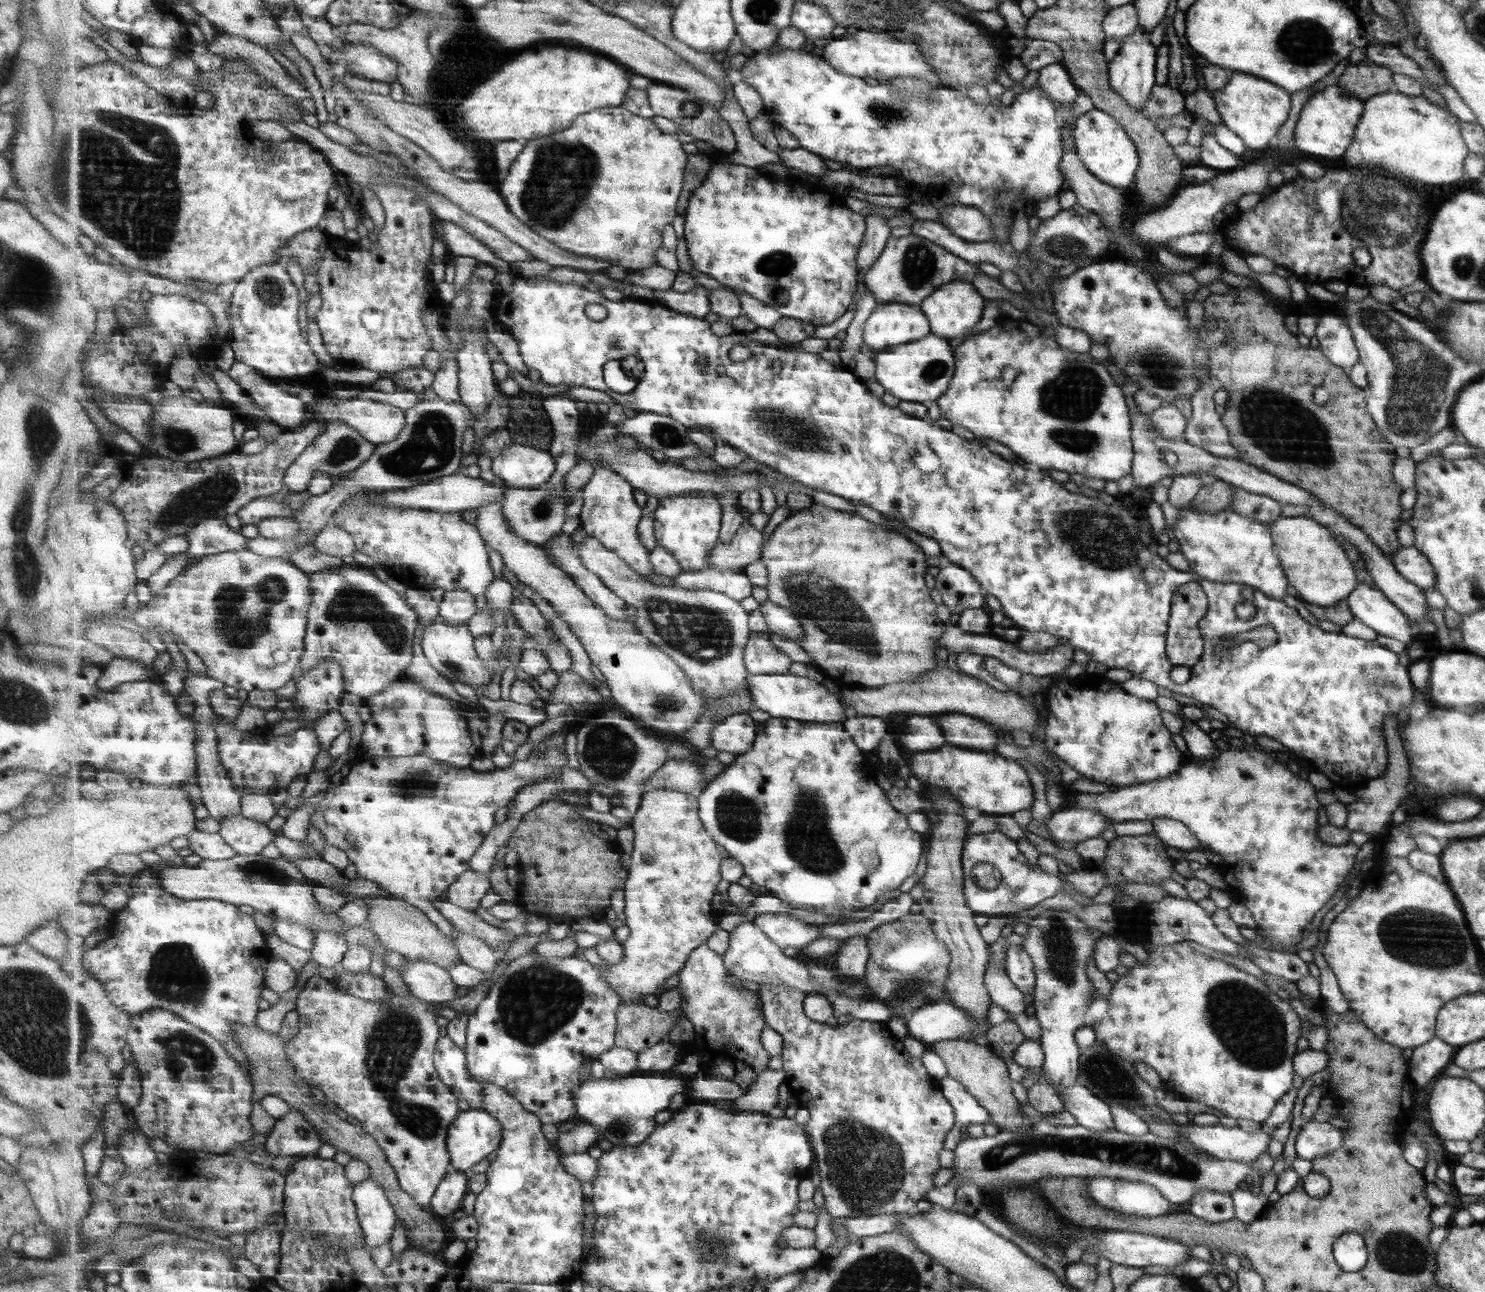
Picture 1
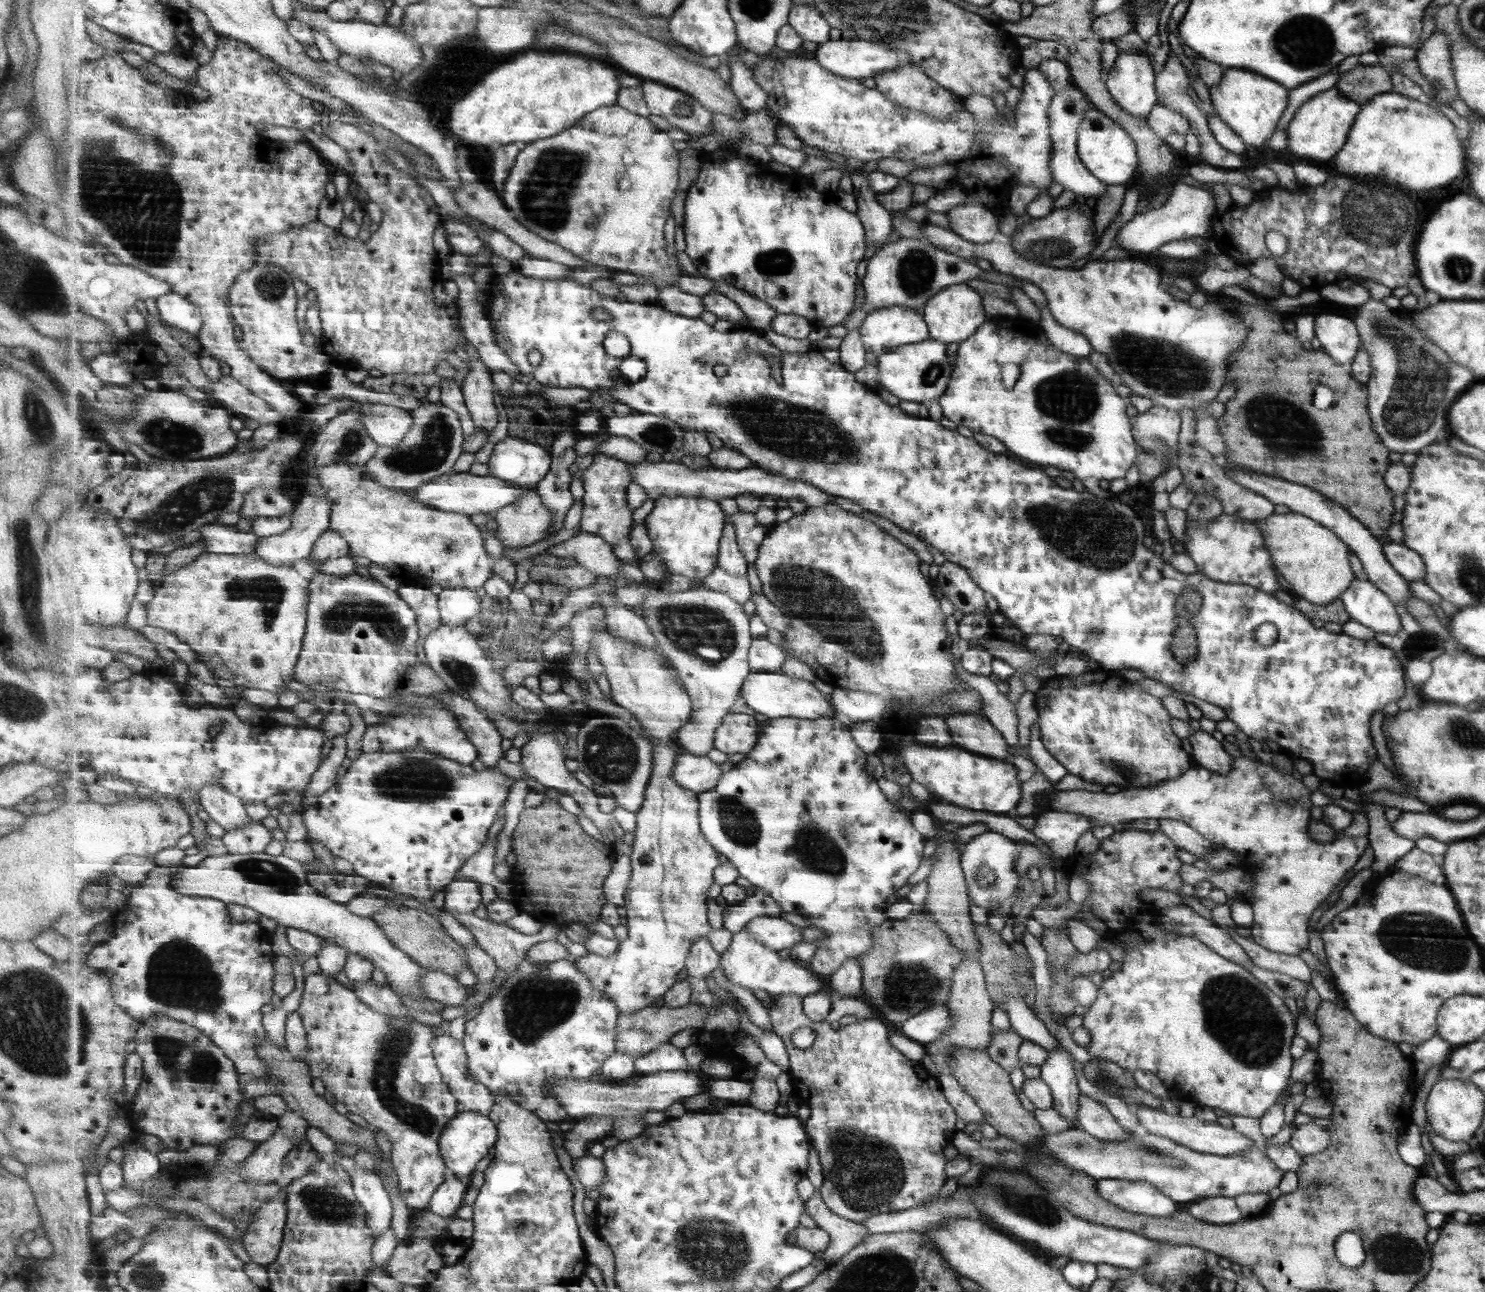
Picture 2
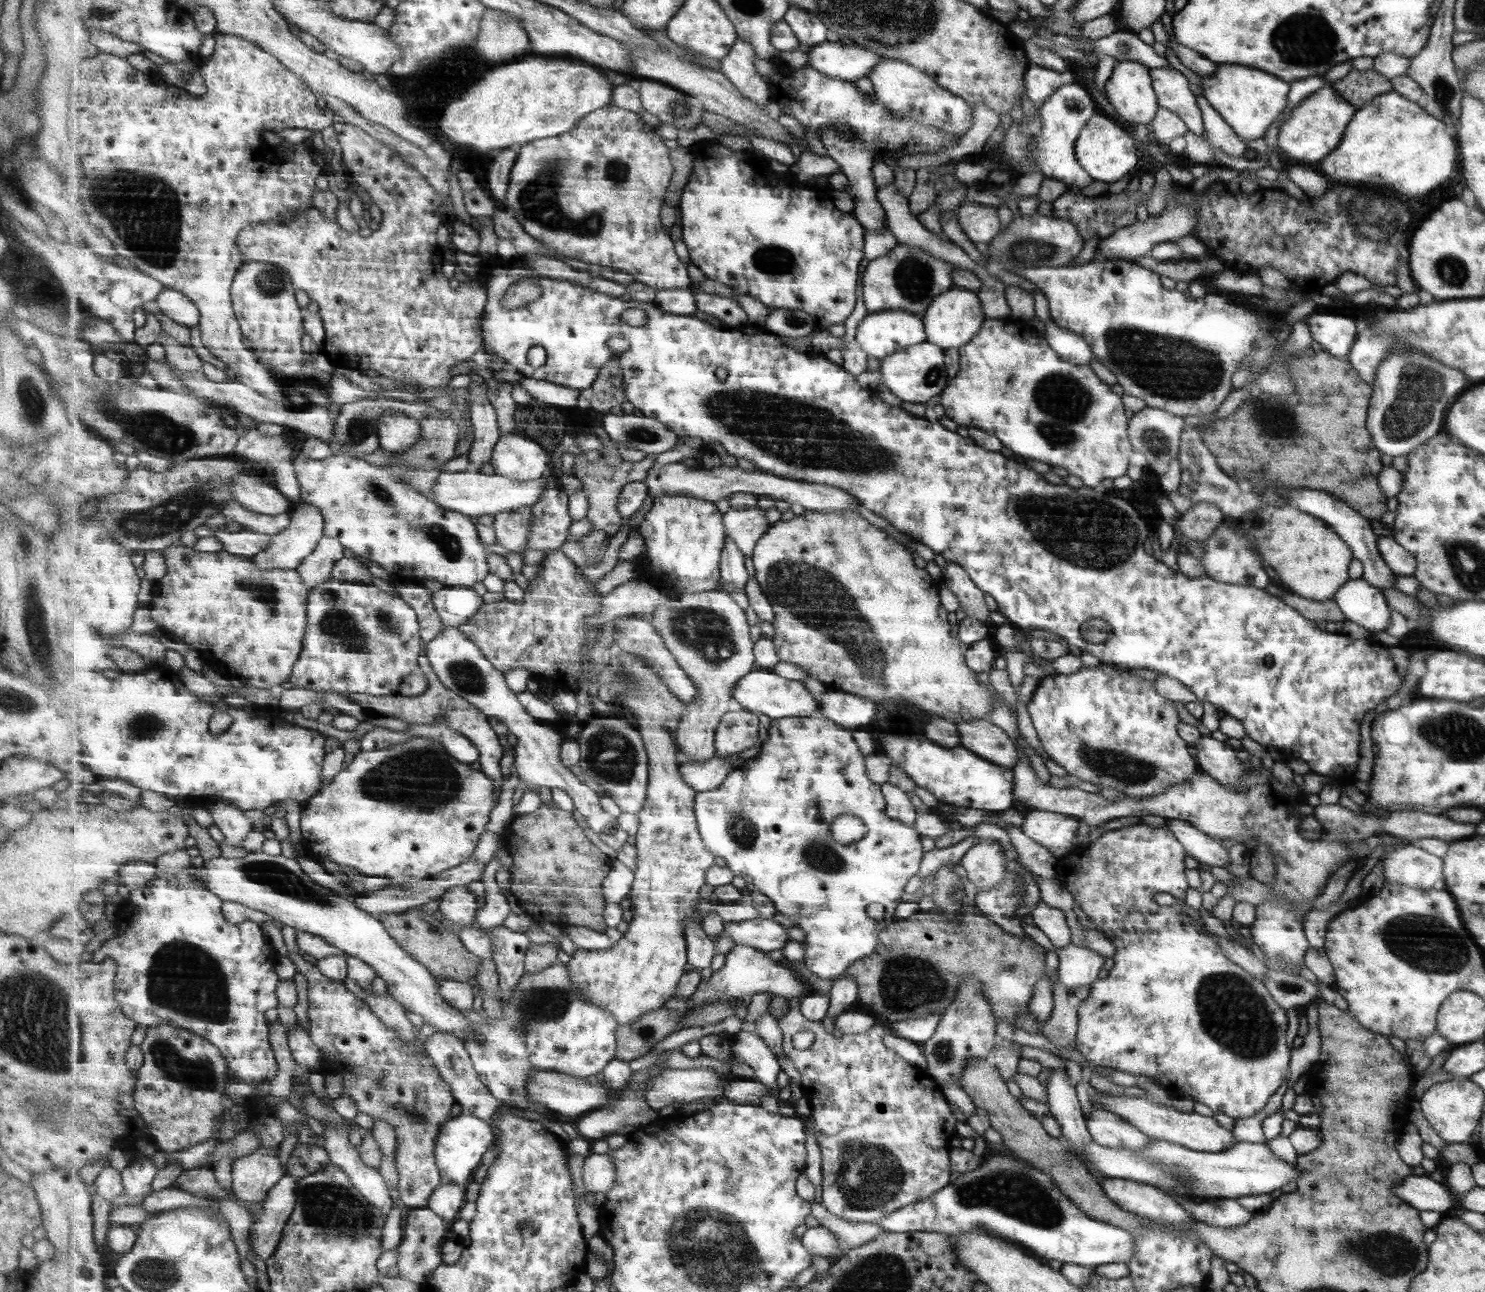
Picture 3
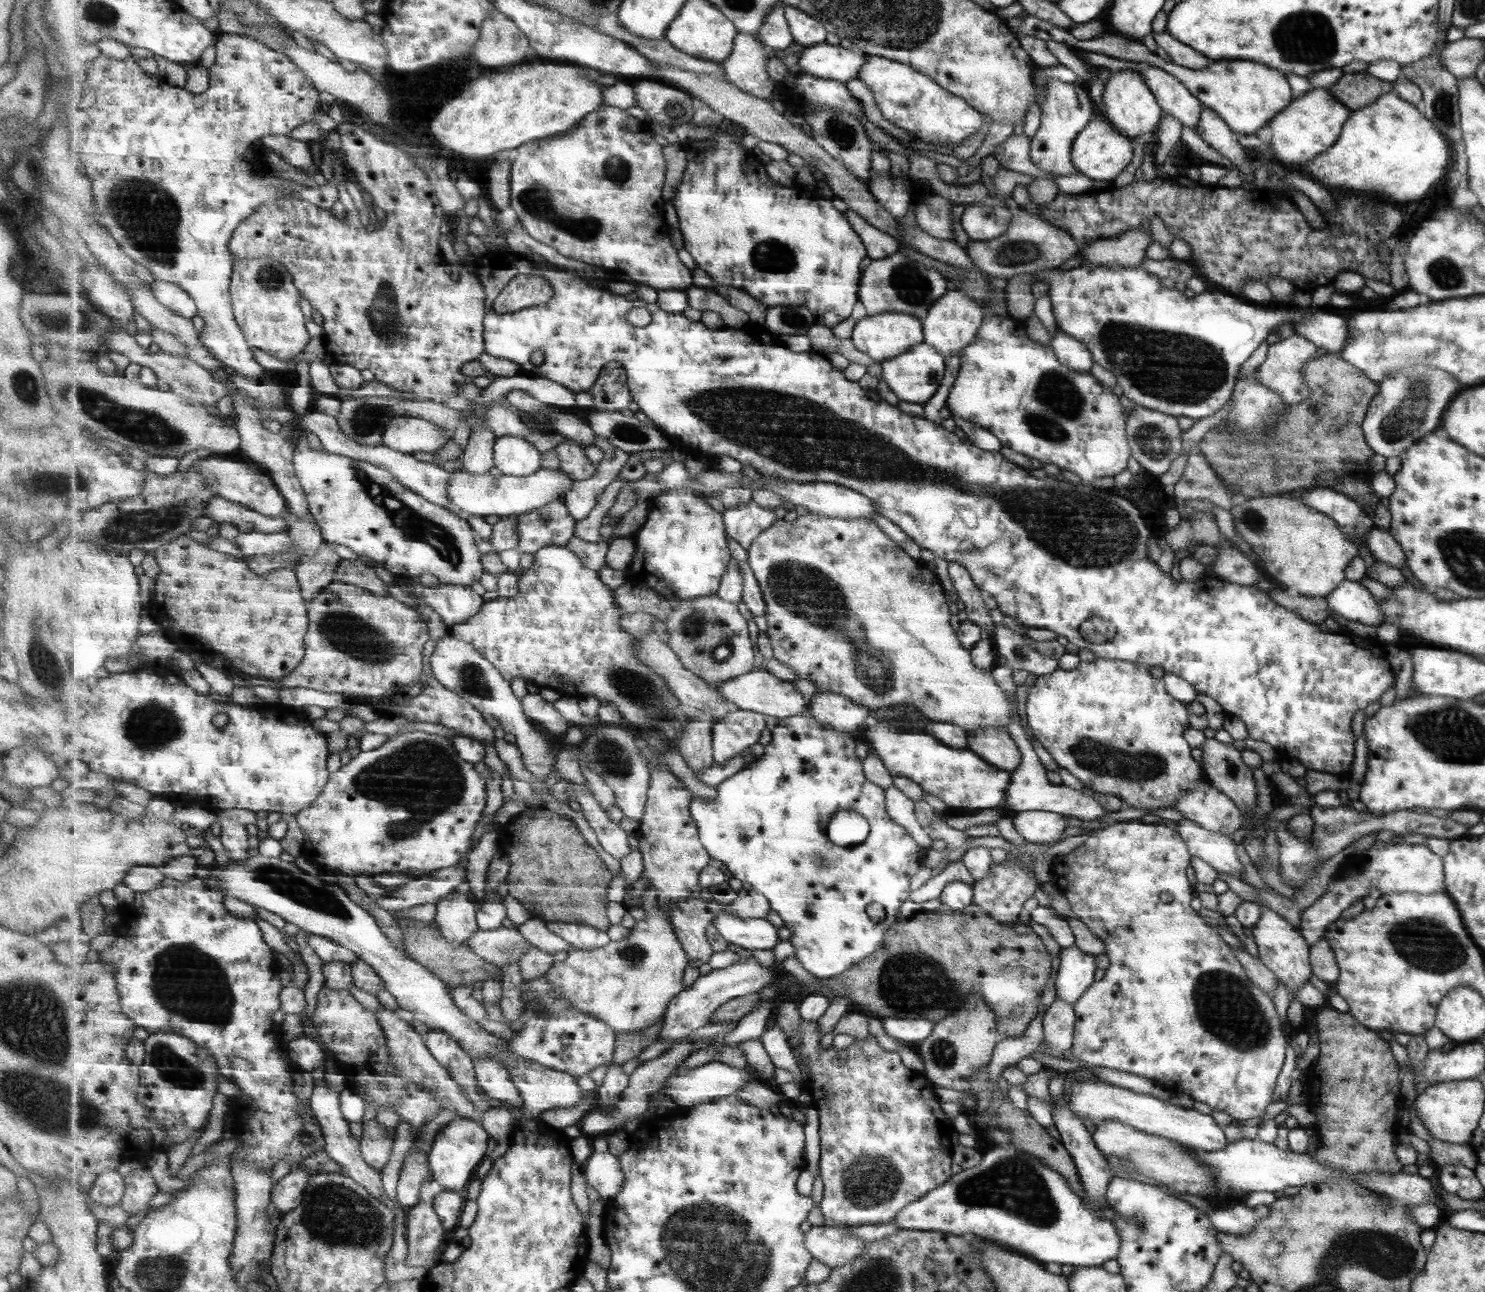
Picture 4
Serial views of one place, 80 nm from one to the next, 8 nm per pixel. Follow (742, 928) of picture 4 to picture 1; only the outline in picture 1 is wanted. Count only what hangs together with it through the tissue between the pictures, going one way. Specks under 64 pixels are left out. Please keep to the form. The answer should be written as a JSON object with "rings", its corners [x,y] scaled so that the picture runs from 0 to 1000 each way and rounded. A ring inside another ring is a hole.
{"rings":[[[515,707],[508,711],[510,716],[523,732],[527,735],[539,735],[546,728],[552,726],[552,717],[538,714],[530,707]]]}

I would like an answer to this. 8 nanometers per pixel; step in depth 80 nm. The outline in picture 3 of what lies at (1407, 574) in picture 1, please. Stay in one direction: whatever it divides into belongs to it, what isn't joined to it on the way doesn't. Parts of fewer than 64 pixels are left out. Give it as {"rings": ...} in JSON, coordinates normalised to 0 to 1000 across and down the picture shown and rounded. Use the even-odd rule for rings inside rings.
{"rings":[[[927,415],[926,421],[933,438],[939,444],[951,445],[953,443],[954,433],[937,415]]]}

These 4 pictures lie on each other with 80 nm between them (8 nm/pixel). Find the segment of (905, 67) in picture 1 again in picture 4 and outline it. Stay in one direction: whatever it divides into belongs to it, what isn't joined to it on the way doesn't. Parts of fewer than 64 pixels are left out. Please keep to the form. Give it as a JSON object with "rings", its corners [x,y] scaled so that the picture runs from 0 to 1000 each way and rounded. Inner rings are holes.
{"rings":[[[557,33],[543,36],[538,43],[539,57],[568,64],[578,60],[582,47],[582,40]]]}

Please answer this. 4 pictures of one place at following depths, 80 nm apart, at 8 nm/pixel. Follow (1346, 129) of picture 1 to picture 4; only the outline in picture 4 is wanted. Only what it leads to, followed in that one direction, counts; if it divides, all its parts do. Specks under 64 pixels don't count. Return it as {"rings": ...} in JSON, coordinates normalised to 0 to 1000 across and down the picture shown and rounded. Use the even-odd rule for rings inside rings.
{"rings":[[[892,68],[881,69],[871,76],[869,80],[862,85],[853,97],[856,101],[855,115],[857,124],[865,127],[879,128],[898,112],[902,105],[905,94],[908,93],[910,85]]]}

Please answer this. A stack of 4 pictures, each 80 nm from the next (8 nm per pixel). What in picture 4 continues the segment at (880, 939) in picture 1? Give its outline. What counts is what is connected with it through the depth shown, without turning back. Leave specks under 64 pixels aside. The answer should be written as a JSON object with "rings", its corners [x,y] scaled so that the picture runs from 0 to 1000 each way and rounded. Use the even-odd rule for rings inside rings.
{"rings":[[[654,700],[647,705],[640,705],[636,702],[633,702],[631,705],[620,705],[611,711],[605,711],[602,716],[599,717],[597,721],[595,723],[595,731],[593,731],[593,734],[587,741],[576,746],[574,751],[570,751],[566,756],[554,758],[554,762],[560,765],[562,772],[570,769],[573,774],[574,781],[576,783],[580,783],[585,787],[591,789],[596,787],[623,789],[628,791],[628,793],[634,788],[638,788],[640,784],[643,783],[646,778],[649,776],[649,774],[653,769],[659,769],[662,772],[662,775],[668,781],[668,784],[670,786],[671,796],[677,803],[687,803],[690,800],[690,797],[692,796],[693,790],[695,790],[697,786],[699,785],[699,781],[701,779],[700,772],[701,772],[701,769],[704,766],[704,762],[706,759],[706,754],[708,754],[708,741],[706,741],[704,732],[701,731],[701,728],[698,726],[698,723],[696,723],[696,720],[693,718],[690,710],[684,713],[684,714],[673,714],[671,711],[663,707],[663,704],[661,704],[659,701]]]}

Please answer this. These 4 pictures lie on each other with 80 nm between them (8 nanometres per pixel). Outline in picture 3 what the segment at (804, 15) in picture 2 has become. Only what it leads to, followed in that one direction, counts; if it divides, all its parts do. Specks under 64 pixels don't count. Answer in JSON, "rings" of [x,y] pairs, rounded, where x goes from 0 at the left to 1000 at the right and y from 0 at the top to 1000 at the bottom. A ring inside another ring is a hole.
{"rings":[[[531,5],[529,12],[530,19],[533,21],[539,33],[546,36],[554,34],[557,31],[558,22],[554,15],[539,5]]]}

